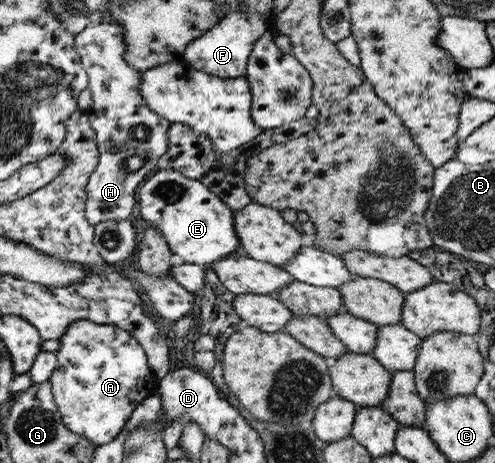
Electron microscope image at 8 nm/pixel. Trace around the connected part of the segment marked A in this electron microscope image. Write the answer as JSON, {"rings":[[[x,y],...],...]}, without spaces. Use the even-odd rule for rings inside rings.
{"rings":[[[77,320],[68,326],[68,331],[59,339],[59,350],[55,352],[57,368],[50,379],[52,392],[55,394],[56,407],[63,417],[64,424],[77,436],[101,446],[117,435],[127,424],[132,412],[150,396],[159,392],[157,378],[149,368],[148,352],[143,352],[143,345],[131,332],[111,325],[95,324],[90,320]]]}

